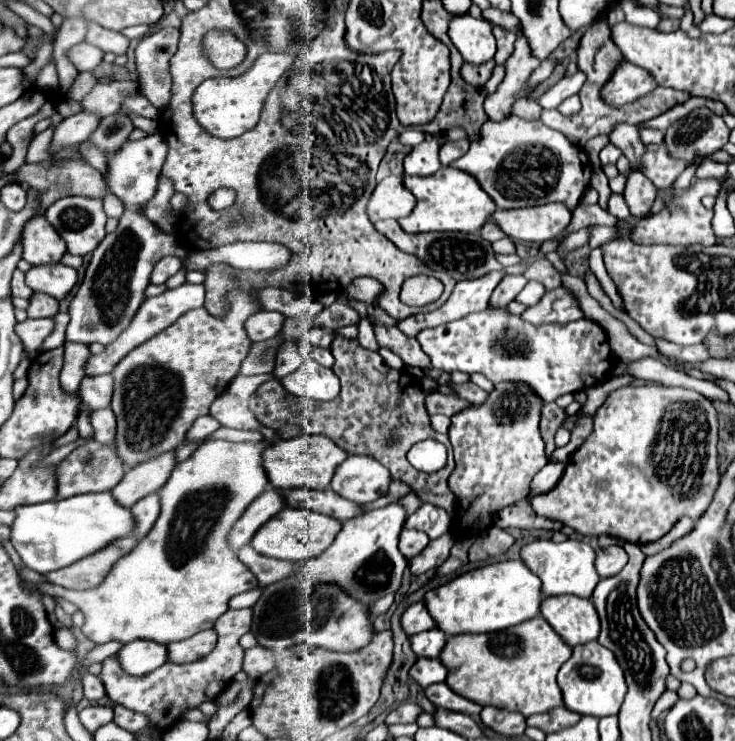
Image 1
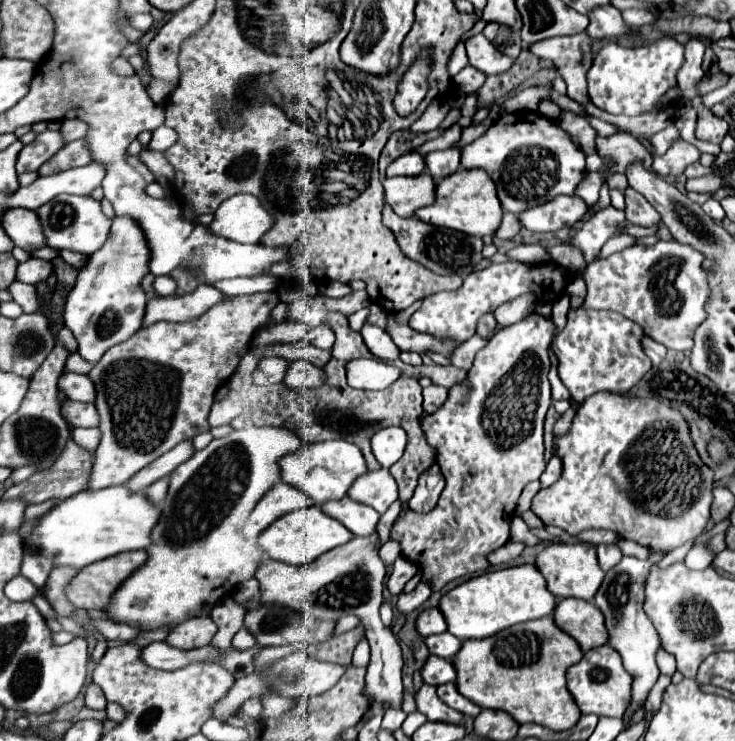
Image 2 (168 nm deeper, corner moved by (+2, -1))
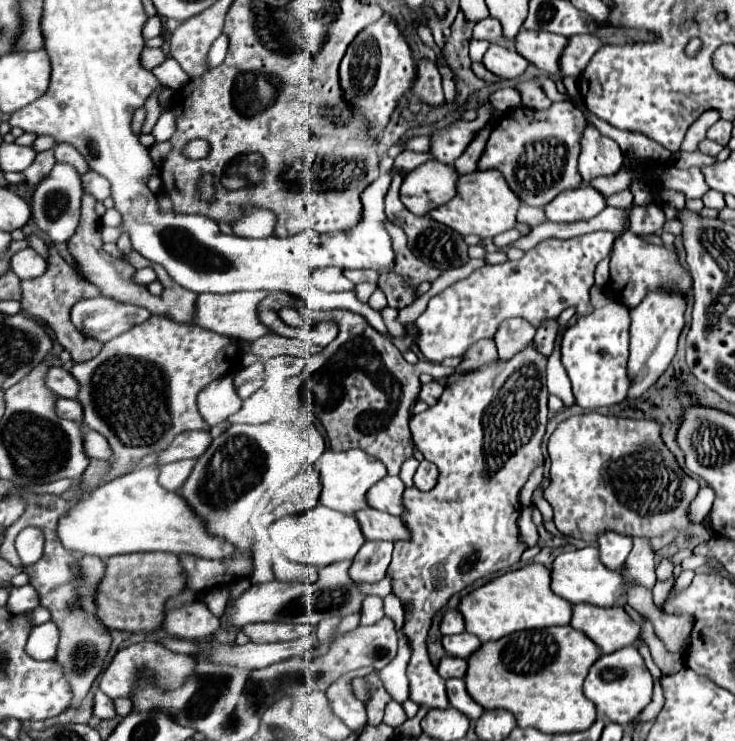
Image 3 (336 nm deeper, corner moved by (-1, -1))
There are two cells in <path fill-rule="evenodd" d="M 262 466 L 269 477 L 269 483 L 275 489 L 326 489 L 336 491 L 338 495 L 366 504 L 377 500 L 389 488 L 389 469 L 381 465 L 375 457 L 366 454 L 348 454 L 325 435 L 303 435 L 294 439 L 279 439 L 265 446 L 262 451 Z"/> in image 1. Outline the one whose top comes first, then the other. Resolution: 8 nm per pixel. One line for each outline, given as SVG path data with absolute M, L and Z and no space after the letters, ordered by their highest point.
M303 435L294 439L279 439L265 446L262 451L262 466L275 489L326 489L334 470L345 461L348 451L338 447L325 435Z
M350 453L334 470L330 489L362 505L382 497L389 488L390 478L389 469L372 455Z

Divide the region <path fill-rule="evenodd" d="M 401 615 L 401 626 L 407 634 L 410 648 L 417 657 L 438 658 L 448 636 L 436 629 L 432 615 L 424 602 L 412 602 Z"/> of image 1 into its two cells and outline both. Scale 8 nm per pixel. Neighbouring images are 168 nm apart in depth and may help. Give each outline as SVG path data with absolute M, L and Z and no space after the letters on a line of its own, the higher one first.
M414 601L408 606L400 618L403 632L407 636L436 628L436 623L433 621L432 615L425 608L424 602Z
M429 629L408 636L410 648L417 657L438 658L448 636L440 629Z

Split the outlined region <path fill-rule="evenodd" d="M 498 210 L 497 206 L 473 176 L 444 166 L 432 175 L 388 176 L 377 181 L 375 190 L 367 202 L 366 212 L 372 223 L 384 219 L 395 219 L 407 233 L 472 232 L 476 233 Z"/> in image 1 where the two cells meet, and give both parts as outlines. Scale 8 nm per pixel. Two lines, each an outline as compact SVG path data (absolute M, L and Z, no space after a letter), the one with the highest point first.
M444 166L432 175L402 176L404 186L415 196L416 204L409 215L396 219L401 229L407 233L429 232L472 232L476 233L498 210L497 206L473 176L455 169L453 166Z
M388 176L377 181L367 202L366 212L372 223L384 219L400 219L411 213L416 204L415 196L407 190L402 177Z

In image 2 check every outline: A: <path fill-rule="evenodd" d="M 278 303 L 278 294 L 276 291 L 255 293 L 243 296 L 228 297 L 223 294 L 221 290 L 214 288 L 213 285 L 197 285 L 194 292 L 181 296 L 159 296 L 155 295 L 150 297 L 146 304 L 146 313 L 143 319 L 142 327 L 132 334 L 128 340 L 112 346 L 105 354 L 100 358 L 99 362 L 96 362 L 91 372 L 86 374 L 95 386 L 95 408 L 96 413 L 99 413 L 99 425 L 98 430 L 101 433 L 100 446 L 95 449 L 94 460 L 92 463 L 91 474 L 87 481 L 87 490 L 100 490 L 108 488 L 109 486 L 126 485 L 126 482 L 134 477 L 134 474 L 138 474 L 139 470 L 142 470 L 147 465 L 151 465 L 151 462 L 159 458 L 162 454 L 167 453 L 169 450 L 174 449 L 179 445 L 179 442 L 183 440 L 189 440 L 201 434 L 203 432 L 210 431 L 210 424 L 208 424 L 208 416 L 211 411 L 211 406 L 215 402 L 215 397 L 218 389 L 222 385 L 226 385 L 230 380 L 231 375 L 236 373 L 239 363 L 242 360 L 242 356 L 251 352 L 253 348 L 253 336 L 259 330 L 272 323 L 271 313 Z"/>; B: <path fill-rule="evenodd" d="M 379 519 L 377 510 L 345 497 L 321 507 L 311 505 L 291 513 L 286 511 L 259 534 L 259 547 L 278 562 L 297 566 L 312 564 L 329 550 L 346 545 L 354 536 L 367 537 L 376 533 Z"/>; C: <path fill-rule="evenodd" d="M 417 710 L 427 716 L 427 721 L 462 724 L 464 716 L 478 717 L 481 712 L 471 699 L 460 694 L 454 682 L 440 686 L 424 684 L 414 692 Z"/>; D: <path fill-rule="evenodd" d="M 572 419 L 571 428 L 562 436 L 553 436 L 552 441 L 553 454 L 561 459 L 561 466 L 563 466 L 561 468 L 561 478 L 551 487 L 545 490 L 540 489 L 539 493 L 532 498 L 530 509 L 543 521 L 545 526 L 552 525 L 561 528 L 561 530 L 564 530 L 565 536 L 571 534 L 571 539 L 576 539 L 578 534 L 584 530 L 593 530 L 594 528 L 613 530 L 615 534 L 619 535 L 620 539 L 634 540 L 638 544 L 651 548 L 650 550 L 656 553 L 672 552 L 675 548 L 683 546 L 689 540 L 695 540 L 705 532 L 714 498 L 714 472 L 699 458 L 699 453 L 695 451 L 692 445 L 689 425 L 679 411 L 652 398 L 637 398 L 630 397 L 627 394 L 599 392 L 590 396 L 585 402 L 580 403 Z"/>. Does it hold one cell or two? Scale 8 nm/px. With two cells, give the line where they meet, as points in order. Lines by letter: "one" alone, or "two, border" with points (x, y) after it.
A: two, border (228, 298), (213, 305), (193, 320), (162, 320), (142, 327)
B: two, border (319, 507), (340, 521), (354, 535)
C: two, border (436, 687), (435, 690), (438, 697), (448, 706), (464, 715)
D: one

